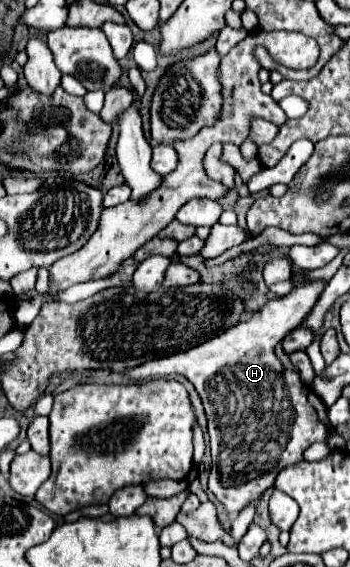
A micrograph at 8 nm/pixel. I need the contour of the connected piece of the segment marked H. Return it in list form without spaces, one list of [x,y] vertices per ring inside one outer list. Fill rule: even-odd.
[[[314,280],[314,282],[300,284],[290,294],[268,300],[262,306],[262,310],[252,312],[248,318],[238,322],[234,328],[228,328],[220,336],[206,340],[204,344],[198,344],[196,348],[190,348],[186,352],[150,360],[128,372],[128,376],[136,380],[184,374],[194,384],[194,388],[198,390],[202,398],[206,416],[208,416],[208,432],[210,432],[210,446],[212,446],[212,470],[210,470],[208,488],[224,504],[224,510],[228,512],[230,518],[236,518],[252,502],[260,502],[266,488],[274,484],[272,478],[278,470],[302,460],[302,452],[310,444],[314,442],[326,444],[332,434],[332,424],[328,420],[326,404],[322,404],[320,396],[312,392],[310,386],[304,386],[304,382],[300,380],[296,372],[284,370],[280,360],[274,354],[274,346],[290,330],[298,328],[302,320],[306,318],[306,314],[312,310],[312,306],[316,304],[318,296],[324,290],[324,284],[326,280]]]

